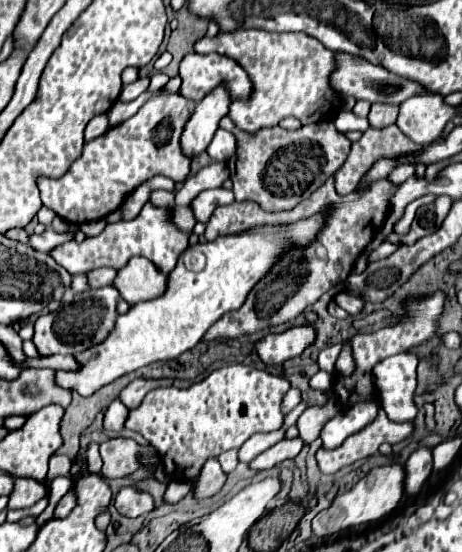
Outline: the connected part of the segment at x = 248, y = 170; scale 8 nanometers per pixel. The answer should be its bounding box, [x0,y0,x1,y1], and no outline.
[219,115,351,211]

